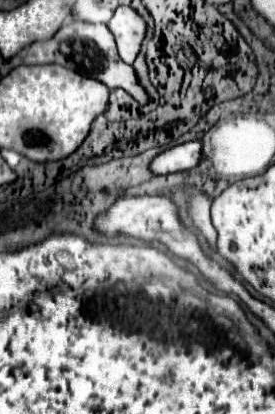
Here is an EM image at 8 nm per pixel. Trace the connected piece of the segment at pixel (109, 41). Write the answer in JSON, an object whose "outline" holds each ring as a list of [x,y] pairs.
{"outline":[[[72,22],[64,24],[50,40],[44,42],[34,42],[30,46],[28,56],[24,58],[26,64],[62,64],[66,68],[76,70],[82,76],[96,78],[108,88],[122,88],[128,94],[132,94],[138,102],[146,104],[146,92],[140,88],[136,72],[132,66],[124,64],[116,52],[116,42],[114,36],[110,34],[106,24],[86,24],[86,22]]]}

